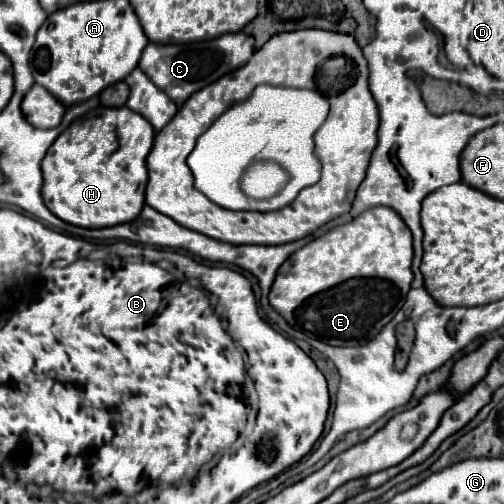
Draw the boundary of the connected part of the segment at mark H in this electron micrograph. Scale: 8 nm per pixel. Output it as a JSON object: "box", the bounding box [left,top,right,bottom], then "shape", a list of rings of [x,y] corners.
{"box":[42,107,156,229],"shape":[[[96,107],[66,127],[42,159],[42,199],[66,223],[100,229],[130,223],[144,205],[146,157],[156,131],[128,107]]]}

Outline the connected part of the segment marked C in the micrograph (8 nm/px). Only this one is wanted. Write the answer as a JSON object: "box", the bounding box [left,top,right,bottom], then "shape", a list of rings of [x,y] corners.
{"box":[138,33,254,107],"shape":[[[226,33],[222,37],[210,39],[210,41],[198,41],[198,43],[186,43],[186,45],[156,45],[148,43],[138,67],[158,85],[178,107],[184,105],[184,101],[196,93],[198,89],[214,83],[216,79],[224,77],[226,73],[242,67],[250,57],[254,55],[254,37],[246,33]]]}

